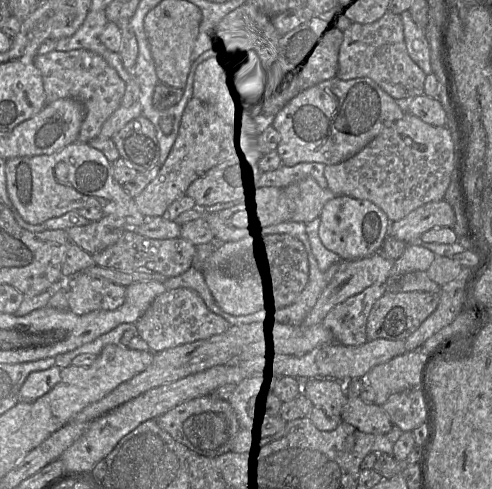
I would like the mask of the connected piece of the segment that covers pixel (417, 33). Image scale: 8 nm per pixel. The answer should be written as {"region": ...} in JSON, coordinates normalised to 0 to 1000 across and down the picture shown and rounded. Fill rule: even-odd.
{"region":[[[831,20],[819,25],[815,35],[821,57],[821,80],[831,115],[866,153],[876,151],[874,94],[862,59],[846,51]]]}

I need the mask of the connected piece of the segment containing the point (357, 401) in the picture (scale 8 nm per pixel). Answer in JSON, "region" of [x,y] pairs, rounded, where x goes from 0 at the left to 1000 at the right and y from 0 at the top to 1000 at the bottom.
{"region":[[[707,810],[693,859],[728,881],[752,888],[787,888],[799,867],[778,830],[740,822],[732,810]]]}

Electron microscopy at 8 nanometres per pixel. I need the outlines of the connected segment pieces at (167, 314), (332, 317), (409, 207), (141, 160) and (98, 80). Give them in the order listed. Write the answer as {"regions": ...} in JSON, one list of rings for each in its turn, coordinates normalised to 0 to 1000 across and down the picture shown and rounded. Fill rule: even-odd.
{"regions":[[[[358,589],[321,603],[274,667],[280,687],[299,701],[303,716],[321,722],[451,683],[470,665],[449,646],[431,640],[394,595]]],[[[760,581],[730,601],[679,626],[661,646],[654,665],[669,673],[685,701],[732,708],[744,701],[748,644],[760,620],[791,595],[789,581]]],[[[825,229],[724,317],[663,342],[659,364],[681,399],[752,409],[783,434],[793,454],[803,454],[862,417],[902,409],[921,344],[923,288],[911,260],[874,256]]],[[[285,235],[254,254],[228,282],[242,323],[278,352],[299,350],[323,329],[323,294],[311,252]]],[[[173,100],[138,106],[110,102],[89,112],[75,110],[69,119],[69,131],[85,153],[96,213],[120,202],[146,200],[161,204],[171,215],[173,237],[154,290],[181,292],[197,282],[211,249],[242,221],[254,190],[256,170],[244,160],[240,147],[207,115]]]]}

